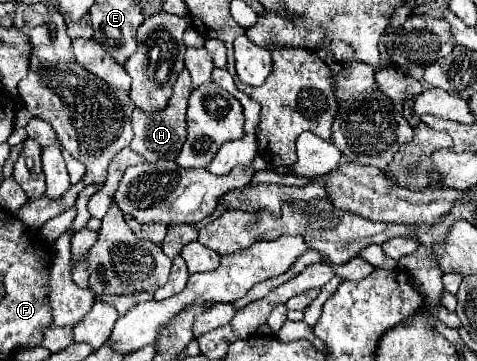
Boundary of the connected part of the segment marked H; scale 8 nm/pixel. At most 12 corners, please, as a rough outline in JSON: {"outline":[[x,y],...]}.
{"outline":[[189,70],[173,86],[165,110],[133,110],[131,148],[175,160],[187,138]]}

